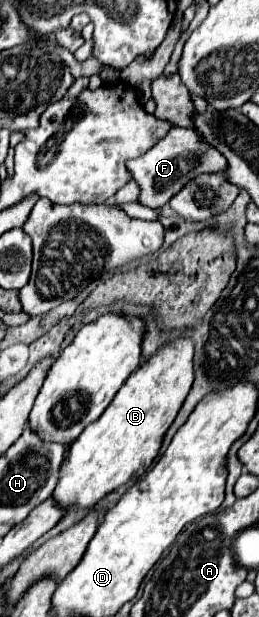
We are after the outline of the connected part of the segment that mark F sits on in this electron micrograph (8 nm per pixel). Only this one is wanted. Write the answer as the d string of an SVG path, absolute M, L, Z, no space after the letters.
M175 127L171 131L167 131L167 135L163 139L159 139L143 157L131 159L127 161L127 171L131 173L133 181L139 185L139 203L151 209L159 209L165 203L169 203L169 199L183 189L183 185L201 175L201 173L219 173L227 167L225 157L209 147L193 129L183 129L183 127Z

